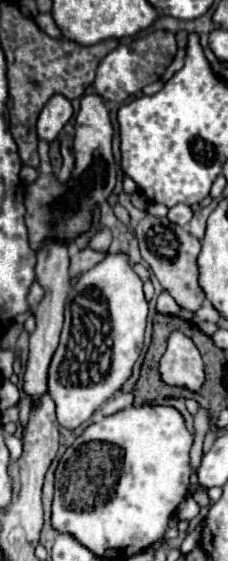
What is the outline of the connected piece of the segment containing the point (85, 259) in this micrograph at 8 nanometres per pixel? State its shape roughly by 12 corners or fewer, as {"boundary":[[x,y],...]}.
{"boundary":[[92,249],[70,253],[70,279],[86,273],[104,253]]}

